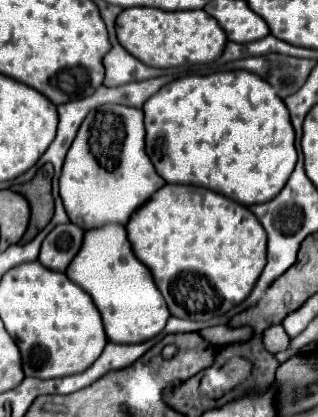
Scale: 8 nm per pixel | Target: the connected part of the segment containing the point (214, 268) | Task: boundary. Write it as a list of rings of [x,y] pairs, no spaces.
[[[164,185],[126,225],[134,255],[150,269],[168,311],[190,321],[208,321],[240,305],[266,267],[266,231],[252,211],[216,191],[194,185]]]

